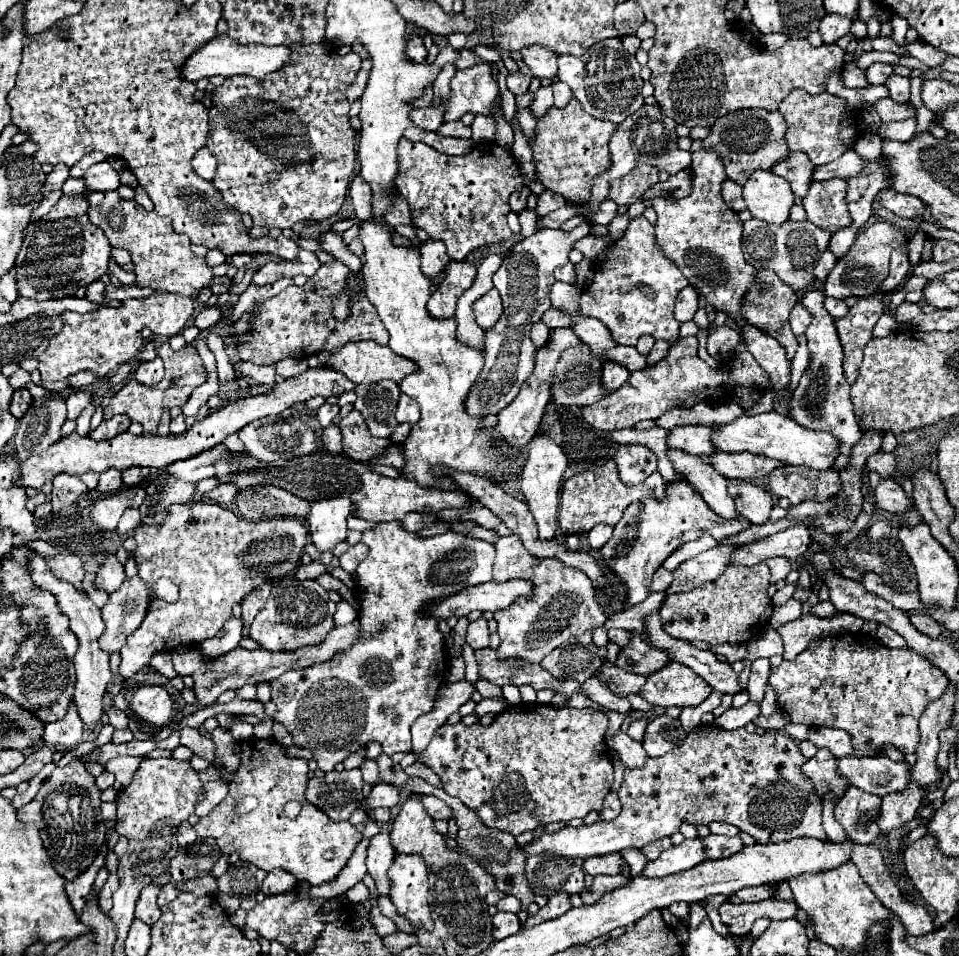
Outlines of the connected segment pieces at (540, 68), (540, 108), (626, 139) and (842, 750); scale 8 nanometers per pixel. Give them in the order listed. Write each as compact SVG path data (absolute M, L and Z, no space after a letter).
M539 45L523 47L521 59L527 65L527 69L539 79L557 75L557 55L549 53L549 49L541 49Z
M541 87L537 93L535 93L535 101L531 105L531 111L535 117L541 117L547 113L547 109L551 109L553 105L553 91L551 87Z
M643 105L639 111L635 111L633 115L629 115L621 125L617 125L611 141L609 141L609 151L611 151L611 167L597 175L597 179L593 181L591 187L591 199L585 205L585 221L591 223L595 213L599 211L599 205L609 197L609 181L615 177L623 177L627 175L633 167L645 163L645 165L653 165L657 169L665 169L669 175L675 175L677 171L681 171L683 167L687 167L691 163L691 153L683 151L677 147L677 133L675 133L677 123L671 117L665 117L659 109L659 105Z
M811 729L809 731L809 737L807 737L811 743L815 743L817 747L825 747L829 749L837 759L843 759L843 757L855 757L855 747L853 747L853 741L851 741L851 735L841 731L841 729Z

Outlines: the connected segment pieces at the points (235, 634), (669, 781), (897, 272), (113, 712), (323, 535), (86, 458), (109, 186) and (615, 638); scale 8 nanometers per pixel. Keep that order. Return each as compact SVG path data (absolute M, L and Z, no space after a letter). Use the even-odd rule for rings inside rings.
M231 617L223 627L221 627L221 633L211 637L211 639L205 639L199 643L199 649L201 649L201 655L211 661L211 659L217 659L225 653L229 653L233 647L239 645L241 641L241 629L243 629L243 621L241 619L235 619Z
M701 725L667 755L647 759L641 769L625 769L619 787L623 809L613 821L543 833L523 845L521 851L525 857L557 853L587 859L623 849L643 849L651 841L677 833L683 821L691 825L727 821L763 845L793 837L827 839L821 823L821 799L801 773L803 763L799 745L783 733L757 735L747 729L725 731L715 725Z
M901 247L893 249L893 253L891 253L891 269L889 269L887 279L881 283L881 289L883 289L883 291L897 289L899 283L907 277L909 267L911 267L911 263L909 263L909 255L907 255Z
M107 707L107 715L109 715L109 723L111 723L115 729L125 729L127 723L129 723L127 715L125 715L121 709L117 709L117 707Z
M335 497L325 501L313 501L307 517L307 527L313 545L319 553L333 551L337 543L347 537L347 517L351 515L351 501L347 497Z
M319 365L319 367L303 371L297 377L285 379L281 385L275 385L269 393L237 399L237 401L209 413L203 421L197 421L191 429L187 429L181 435L167 435L167 437L139 435L139 437L135 437L131 433L121 433L119 437L113 437L109 441L93 441L89 437L79 437L77 433L71 433L67 437L61 437L57 443L53 443L45 453L41 453L37 457L29 457L29 461L25 461L25 463L19 463L21 473L23 473L23 477L19 479L19 485L41 489L45 483L51 483L53 477L59 473L67 473L67 475L105 473L107 469L123 471L123 469L129 469L133 465L163 469L165 465L169 465L173 461L193 457L205 449L219 445L229 433L235 433L237 429L247 425L249 421L269 417L269 415L279 415L283 409L287 409L295 403L303 403L315 395L329 397L329 395L341 395L341 393L351 391L351 389L355 389L355 385L343 373L337 373L329 367Z
M95 163L89 167L89 171L83 175L89 191L113 191L117 189L119 183L119 173L107 163Z
M609 629L609 641L615 643L615 645L619 645L621 649L629 645L629 641L631 641L629 637L631 637L631 635L629 635L625 629Z

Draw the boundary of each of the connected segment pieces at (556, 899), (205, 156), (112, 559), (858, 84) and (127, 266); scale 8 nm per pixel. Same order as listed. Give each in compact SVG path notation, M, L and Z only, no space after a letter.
M557 893L549 899L549 903L545 907L539 909L539 913L535 915L529 915L529 919L521 925L521 929L531 929L543 921L549 921L549 919L555 919L559 915L563 915L565 911L569 911L571 905L569 905L569 895L567 893Z
M203 147L195 153L193 169L195 169L195 173L199 173L199 177L209 179L209 181L213 179L213 175L215 175L215 157L209 153L207 147Z
M115 555L107 557L105 563L99 567L97 571L97 579L95 579L95 589L105 591L105 593L113 593L121 587L121 583L125 581L125 571L123 565L117 561Z
M845 63L843 73L844 84L849 88L866 88L870 86L865 78L864 71L855 67L855 63Z
M113 249L111 257L117 261L117 265L119 265L121 269L133 271L133 259L131 259L131 255L129 255L125 249Z

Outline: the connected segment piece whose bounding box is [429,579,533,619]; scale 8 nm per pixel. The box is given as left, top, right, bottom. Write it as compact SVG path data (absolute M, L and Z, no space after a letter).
M513 579L513 581L505 581L505 583L483 583L477 585L473 589L463 589L461 593L451 595L449 599L443 599L441 603L433 605L433 609L429 609L429 613L433 613L433 617L441 617L441 619L449 619L449 611L451 615L463 617L469 615L471 611L479 609L479 611L501 611L507 609L509 605L513 605L517 601L517 597L525 597L529 599L533 595L533 583L525 581L525 579Z

